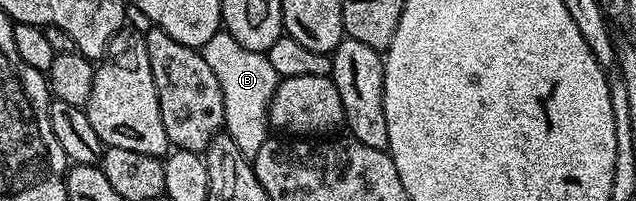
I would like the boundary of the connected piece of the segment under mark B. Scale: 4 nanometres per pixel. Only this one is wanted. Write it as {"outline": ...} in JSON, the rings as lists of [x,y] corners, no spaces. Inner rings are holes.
{"outline":[[[224,30],[207,38],[199,51],[207,66],[211,66],[215,78],[219,78],[219,86],[223,90],[224,131],[235,140],[235,145],[239,146],[245,157],[254,157],[271,132],[269,104],[279,83],[275,66],[271,66],[266,53],[239,46],[239,42],[235,42],[235,38]]]}

